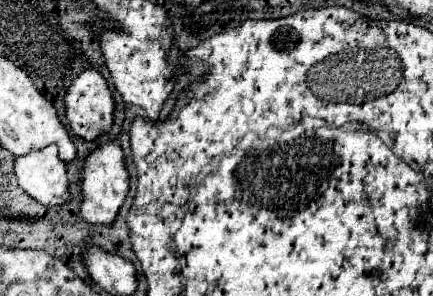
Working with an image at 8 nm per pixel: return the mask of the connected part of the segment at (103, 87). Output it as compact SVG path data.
M84 70L68 88L66 94L66 116L70 122L70 128L76 136L80 136L86 142L92 142L100 138L102 134L108 134L114 124L114 98L110 92L110 86L106 78L98 70Z

